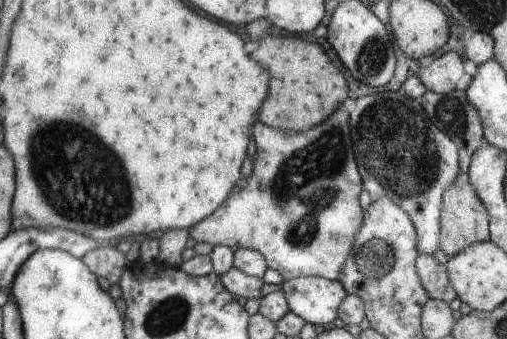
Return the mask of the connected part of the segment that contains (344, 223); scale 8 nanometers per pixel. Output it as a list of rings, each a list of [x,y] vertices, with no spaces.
[[[339,108],[333,112],[333,116],[329,116],[325,122],[305,130],[305,132],[281,132],[281,130],[273,130],[261,122],[257,122],[253,126],[253,142],[257,144],[257,154],[253,160],[253,170],[251,176],[248,178],[241,178],[239,182],[231,189],[229,196],[225,198],[215,212],[206,216],[195,227],[189,229],[190,238],[198,242],[209,242],[216,246],[228,246],[234,251],[237,249],[255,249],[258,250],[264,257],[269,269],[275,269],[285,281],[297,277],[323,277],[332,281],[337,281],[347,260],[347,255],[350,253],[353,241],[357,232],[363,226],[364,210],[359,203],[359,196],[363,192],[362,178],[357,168],[357,161],[355,158],[354,144],[351,140],[351,132],[349,132],[349,114]]]

